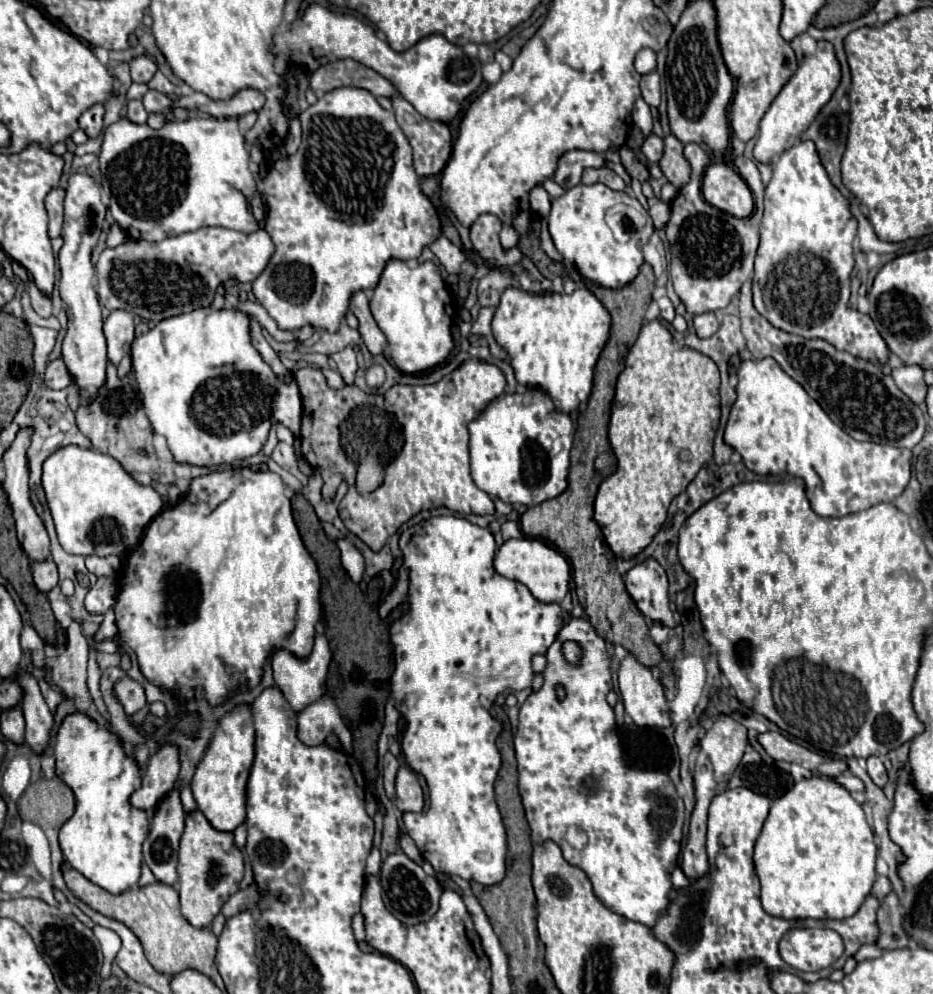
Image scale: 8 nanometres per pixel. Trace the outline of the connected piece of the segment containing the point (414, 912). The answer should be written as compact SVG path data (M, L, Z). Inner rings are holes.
M398 850L382 862L380 878L382 878L382 890L384 890L384 904L386 904L388 912L394 918L398 918L400 922L420 924L420 922L428 922L436 914L440 896L444 892L442 884L434 876L428 876L422 870L422 866L416 864L414 860L410 860L404 852Z

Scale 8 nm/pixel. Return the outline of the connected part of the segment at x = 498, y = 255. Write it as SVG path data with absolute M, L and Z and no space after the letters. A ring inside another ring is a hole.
M482 214L476 218L476 222L470 226L470 240L472 248L492 266L510 266L518 264L522 260L522 252L518 246L504 250L498 234L500 234L502 222L492 214Z

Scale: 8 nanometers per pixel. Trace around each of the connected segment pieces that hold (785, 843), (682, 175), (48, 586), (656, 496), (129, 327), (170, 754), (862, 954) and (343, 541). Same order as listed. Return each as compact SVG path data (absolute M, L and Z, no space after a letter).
M832 778L800 780L784 796L772 802L762 834L756 840L754 866L762 886L762 908L770 916L786 920L842 920L852 916L876 880L876 844L868 824L868 816L848 790Z
M666 136L664 138L664 156L660 158L658 166L664 172L666 180L672 182L676 188L682 188L686 180L690 178L690 166L686 164L686 158L682 156L684 144L676 136Z
M46 558L44 562L34 562L32 576L34 576L34 584L40 592L50 592L58 584L58 568L52 558Z
M658 320L642 326L618 376L612 404L608 436L618 458L618 468L600 484L594 504L594 520L616 556L628 560L652 542L666 522L672 498L712 458L712 442L720 420L718 386L720 374L712 358L680 346Z
M112 310L104 320L104 336L108 340L108 358L116 366L134 342L134 314L128 310Z
M164 744L158 748L158 752L150 758L150 764L142 778L142 788L138 788L130 802L136 808L152 810L170 788L174 788L174 782L180 774L180 748L176 744Z
M864 944L860 946L860 950L854 954L856 962L864 962L864 960L872 960L872 958L880 958L882 950L878 948L878 944Z
M338 538L336 544L338 544L340 552L342 552L342 566L346 568L346 572L350 574L350 578L354 582L360 582L362 574L364 574L364 558L362 558L362 554L356 550L356 546L348 538Z

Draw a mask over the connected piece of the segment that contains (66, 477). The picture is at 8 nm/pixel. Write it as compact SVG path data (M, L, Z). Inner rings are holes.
M74 444L60 448L44 462L42 486L58 540L68 554L130 556L140 544L146 526L164 508L162 496L152 486L138 484L118 460Z

